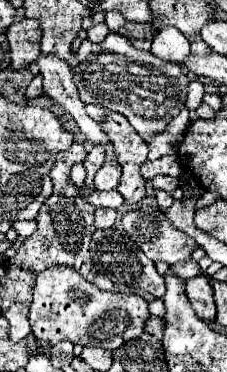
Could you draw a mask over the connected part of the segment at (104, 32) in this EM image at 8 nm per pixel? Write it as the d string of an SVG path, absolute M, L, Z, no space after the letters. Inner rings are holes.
M105 23L93 25L93 27L87 31L87 39L91 39L91 43L99 43L99 41L103 41L107 35L109 35L109 27L107 27Z

